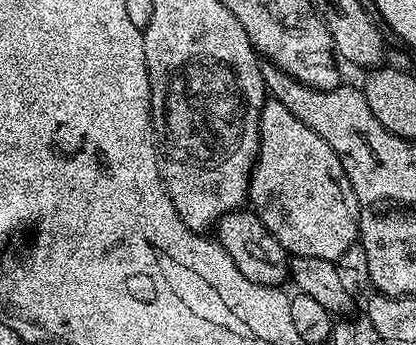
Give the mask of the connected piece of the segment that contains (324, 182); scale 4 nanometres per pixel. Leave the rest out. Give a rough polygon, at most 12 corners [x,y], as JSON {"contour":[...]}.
{"contour":[[284,104],[260,112],[249,205],[287,255],[359,241],[332,148]]}

